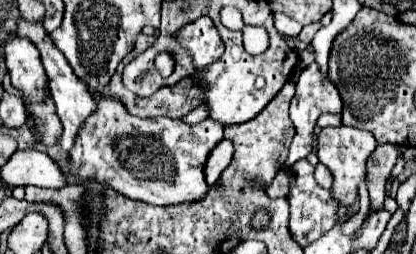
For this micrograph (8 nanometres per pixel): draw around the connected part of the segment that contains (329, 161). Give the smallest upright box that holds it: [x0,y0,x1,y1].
[317,126,377,206]

